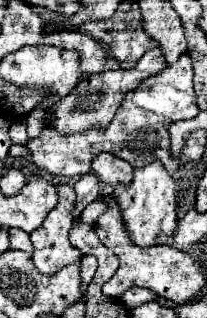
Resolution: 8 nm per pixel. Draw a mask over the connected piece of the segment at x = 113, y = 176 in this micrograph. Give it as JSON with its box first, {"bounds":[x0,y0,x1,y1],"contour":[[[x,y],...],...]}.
{"bounds":[92,153,134,187],"contour":[[[100,153],[92,161],[92,171],[96,173],[96,177],[102,183],[106,183],[110,187],[116,187],[118,183],[122,183],[122,185],[130,183],[134,167],[126,161],[110,155],[110,153]]]}

